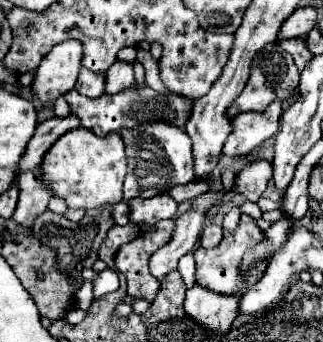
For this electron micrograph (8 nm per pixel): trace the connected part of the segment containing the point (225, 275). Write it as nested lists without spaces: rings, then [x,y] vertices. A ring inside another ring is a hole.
[[[241,214],[239,226],[235,230],[223,230],[223,240],[219,242],[219,246],[215,248],[197,248],[195,250],[195,262],[197,262],[197,282],[201,282],[201,286],[209,288],[209,290],[217,290],[221,294],[235,294],[237,290],[245,292],[249,286],[253,286],[253,282],[257,278],[261,278],[261,274],[265,272],[267,266],[257,266],[257,270],[249,270],[249,274],[245,274],[245,284],[241,280],[241,272],[239,272],[239,264],[241,258],[245,254],[245,250],[249,250],[249,246],[255,246],[257,240],[261,240],[261,230],[257,228],[255,220],[247,214]]]

